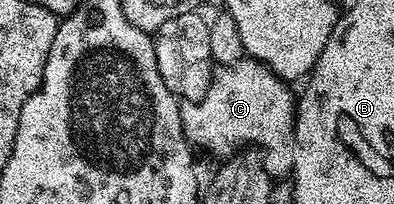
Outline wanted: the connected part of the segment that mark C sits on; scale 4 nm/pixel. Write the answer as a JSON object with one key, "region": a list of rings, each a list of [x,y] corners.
{"region":[[[246,55],[230,65],[218,65],[207,95],[199,102],[181,105],[185,140],[194,147],[210,149],[217,159],[228,159],[242,147],[256,147],[264,156],[270,178],[288,178],[297,154],[293,134],[297,102],[289,89],[292,88],[254,57]]]}

